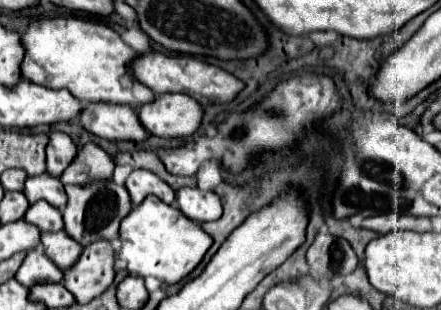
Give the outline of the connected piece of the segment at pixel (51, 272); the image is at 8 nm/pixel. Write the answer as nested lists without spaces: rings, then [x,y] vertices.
[[[36,248],[34,252],[28,252],[24,258],[24,264],[20,266],[16,280],[28,288],[34,284],[62,284],[62,270],[48,260],[48,256],[42,252],[42,248]]]

